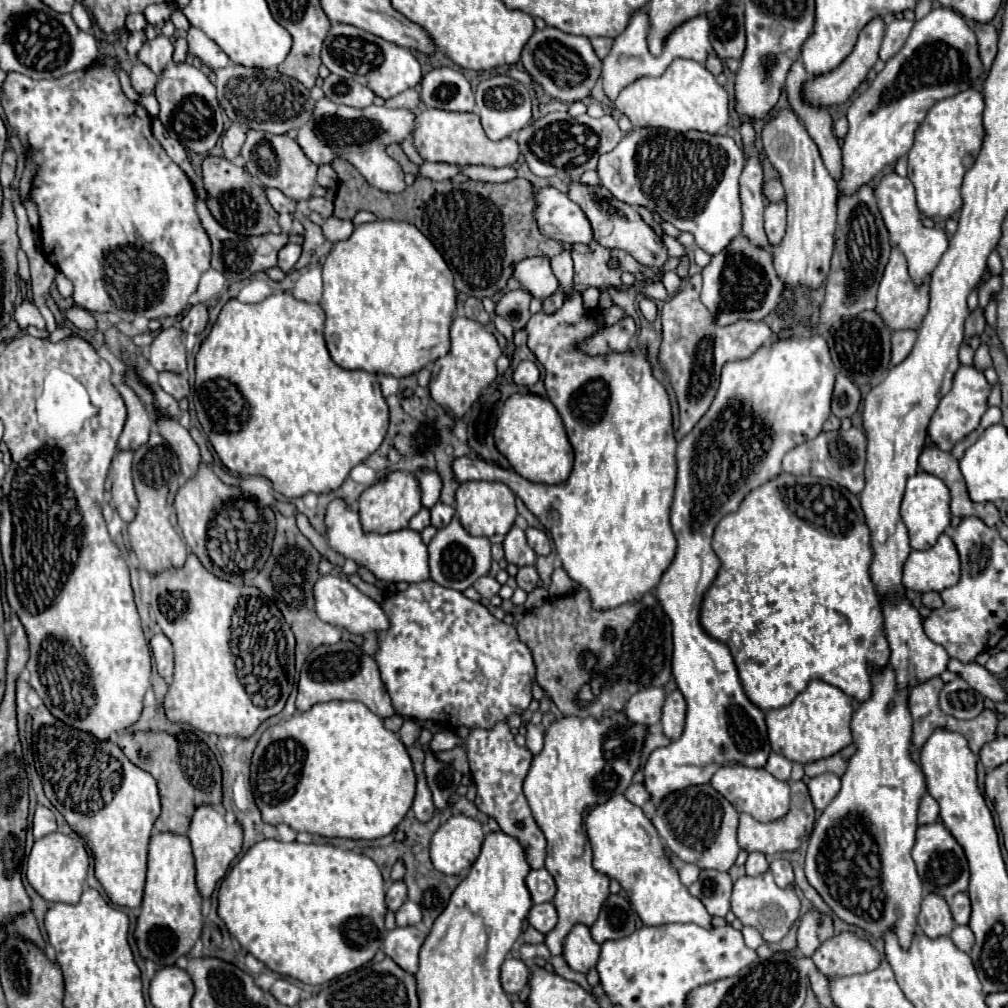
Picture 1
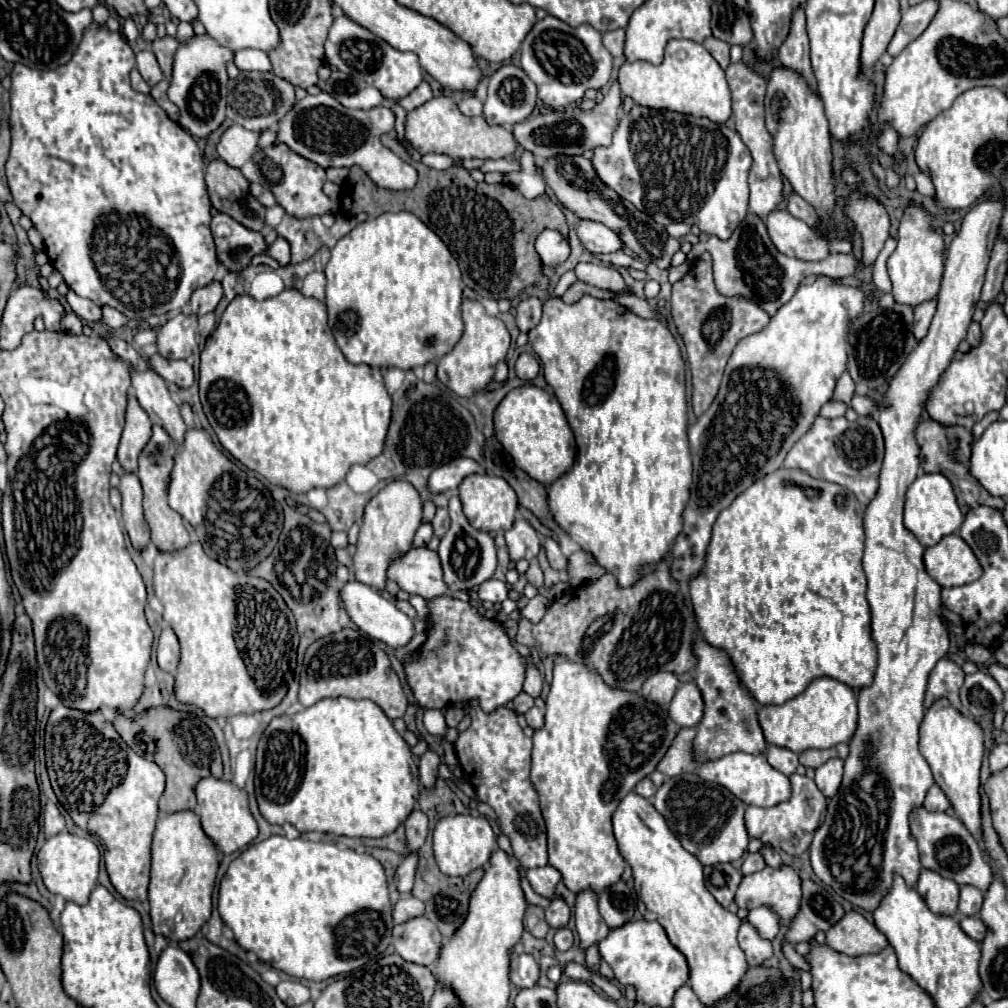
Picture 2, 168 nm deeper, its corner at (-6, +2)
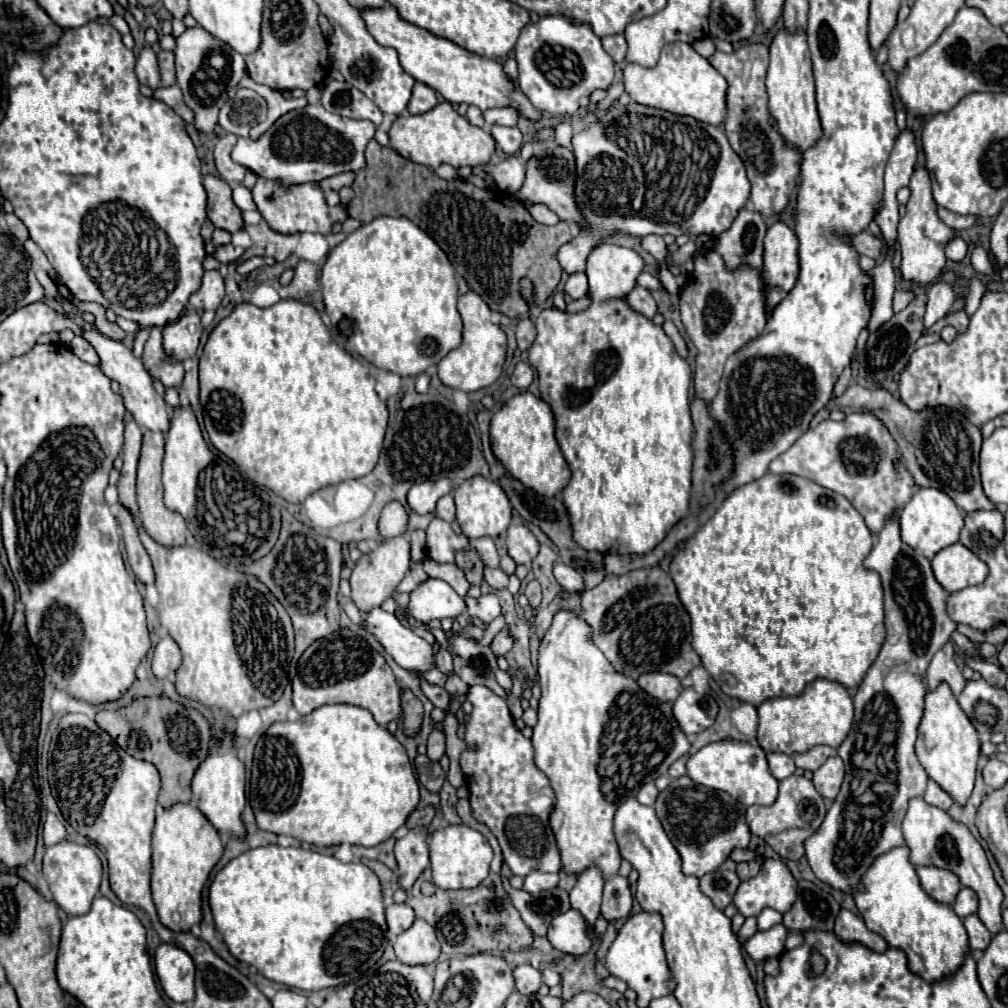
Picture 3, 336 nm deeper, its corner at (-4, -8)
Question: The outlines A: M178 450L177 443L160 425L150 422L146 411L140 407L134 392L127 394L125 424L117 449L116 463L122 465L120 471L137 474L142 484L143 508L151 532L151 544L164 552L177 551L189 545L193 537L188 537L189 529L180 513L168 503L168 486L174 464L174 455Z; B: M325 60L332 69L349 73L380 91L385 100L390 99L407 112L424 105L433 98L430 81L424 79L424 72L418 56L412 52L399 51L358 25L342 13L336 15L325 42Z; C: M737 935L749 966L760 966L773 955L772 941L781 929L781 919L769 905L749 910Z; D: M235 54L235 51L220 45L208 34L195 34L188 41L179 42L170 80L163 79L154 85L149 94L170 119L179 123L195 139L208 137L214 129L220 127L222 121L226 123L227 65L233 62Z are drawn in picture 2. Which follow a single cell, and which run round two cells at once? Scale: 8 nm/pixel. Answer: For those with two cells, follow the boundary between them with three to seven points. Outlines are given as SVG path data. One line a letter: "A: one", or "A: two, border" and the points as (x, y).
A: two, border (153, 425), (147, 443), (139, 453), (137, 473)
B: two, border (424, 79), (410, 92), (395, 101)
C: two, border (746, 920), (761, 936), (770, 942)
D: two, border (169, 80), (166, 94), (179, 110), (177, 122)

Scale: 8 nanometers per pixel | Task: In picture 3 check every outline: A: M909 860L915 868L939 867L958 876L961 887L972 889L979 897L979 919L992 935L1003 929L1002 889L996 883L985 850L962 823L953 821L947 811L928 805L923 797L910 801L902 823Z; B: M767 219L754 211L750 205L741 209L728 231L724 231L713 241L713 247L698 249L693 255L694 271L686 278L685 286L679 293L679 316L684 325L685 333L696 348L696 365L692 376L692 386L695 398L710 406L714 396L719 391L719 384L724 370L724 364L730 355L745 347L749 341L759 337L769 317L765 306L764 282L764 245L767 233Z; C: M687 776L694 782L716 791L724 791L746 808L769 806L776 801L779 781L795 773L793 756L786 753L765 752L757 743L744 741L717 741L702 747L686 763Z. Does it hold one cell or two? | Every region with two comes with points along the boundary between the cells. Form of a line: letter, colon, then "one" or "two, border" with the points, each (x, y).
A: one
B: two, border (712, 247), (721, 256), (722, 264), (728, 270), (745, 267), (753, 269), (763, 277)
C: two, border (767, 752), (766, 762), (769, 772), (778, 782)

